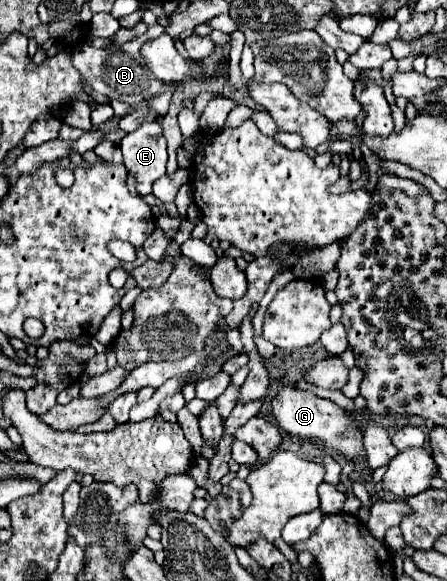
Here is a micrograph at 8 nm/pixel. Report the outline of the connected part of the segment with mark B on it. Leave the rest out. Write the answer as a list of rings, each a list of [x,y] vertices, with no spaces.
[[[154,25],[150,27],[142,37],[138,39],[132,39],[120,47],[112,45],[110,49],[96,49],[96,47],[90,47],[90,45],[82,45],[74,55],[72,55],[72,65],[78,69],[78,73],[82,75],[82,79],[88,83],[88,87],[96,93],[102,93],[106,95],[108,99],[118,99],[118,101],[126,101],[130,105],[136,105],[136,103],[142,103],[142,101],[148,101],[150,97],[154,97],[160,87],[162,87],[162,81],[156,81],[156,77],[150,73],[150,69],[146,67],[142,55],[140,55],[140,49],[146,41],[150,39],[156,39],[164,33],[166,27],[162,25]]]

